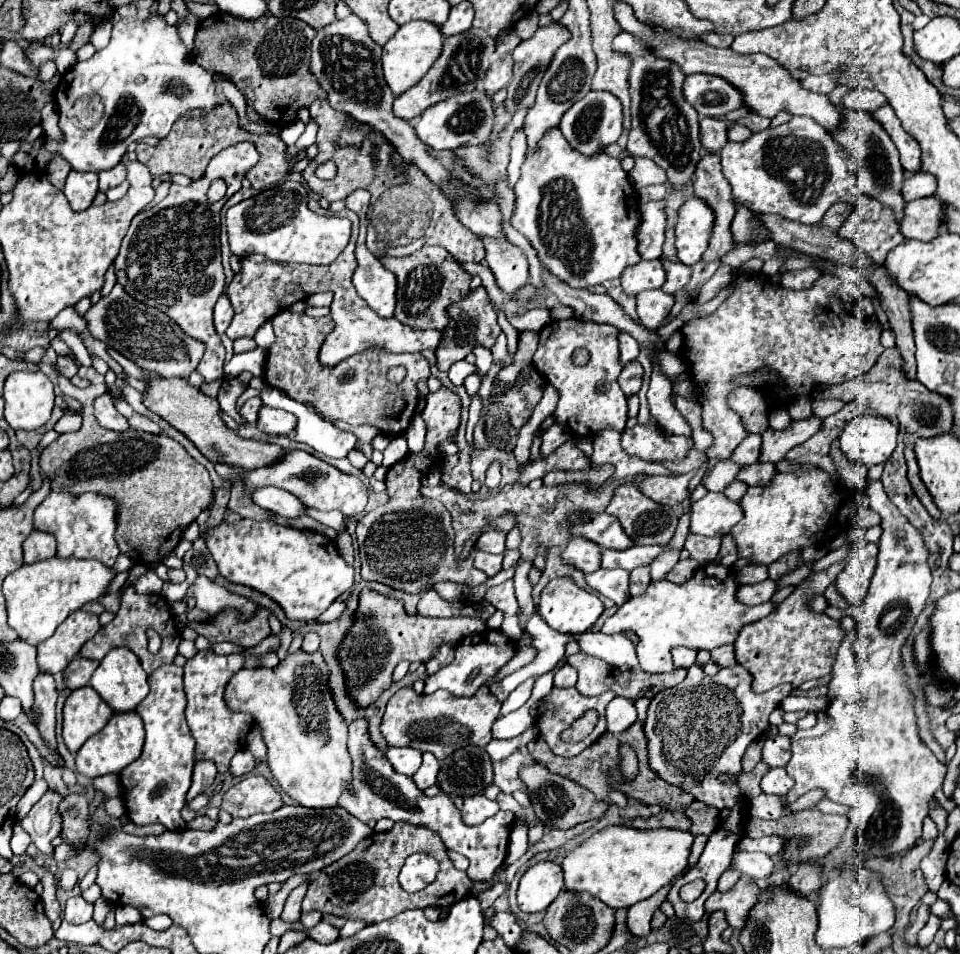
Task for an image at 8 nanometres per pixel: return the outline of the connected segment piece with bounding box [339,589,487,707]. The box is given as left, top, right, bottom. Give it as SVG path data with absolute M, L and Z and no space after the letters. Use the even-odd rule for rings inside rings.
M363 589L355 627L349 631L339 659L347 673L351 695L361 707L371 705L393 681L393 669L399 661L429 661L443 643L457 643L463 637L471 637L475 633L485 633L487 625L479 617L453 617L453 619L437 619L423 617L419 613L407 615L401 601L387 599L377 595L375 591Z

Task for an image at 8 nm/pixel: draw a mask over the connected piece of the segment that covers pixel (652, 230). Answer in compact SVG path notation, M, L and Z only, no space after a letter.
M651 201L639 207L637 223L637 249L645 261L661 257L661 245L665 241L665 201Z

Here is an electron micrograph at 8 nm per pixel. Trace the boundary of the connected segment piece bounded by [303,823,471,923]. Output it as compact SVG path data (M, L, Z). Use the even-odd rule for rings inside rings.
M395 823L391 831L369 835L349 855L325 867L307 889L307 895L303 899L303 911L305 913L321 911L321 913L333 913L341 917L365 919L367 923L379 923L407 909L449 907L459 899L463 899L469 893L469 889L471 889L471 879L467 877L465 871L455 869L437 833L429 829L413 827L409 823ZM413 853L429 853L439 861L437 879L419 893L407 893L397 881L405 859Z

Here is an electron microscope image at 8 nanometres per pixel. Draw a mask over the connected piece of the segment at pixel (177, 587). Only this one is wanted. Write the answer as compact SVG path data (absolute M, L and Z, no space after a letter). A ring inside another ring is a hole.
M167 581L163 584L161 595L169 602L180 601L185 597L189 586L188 582L173 584Z

